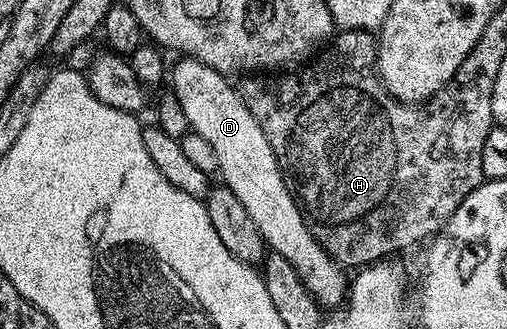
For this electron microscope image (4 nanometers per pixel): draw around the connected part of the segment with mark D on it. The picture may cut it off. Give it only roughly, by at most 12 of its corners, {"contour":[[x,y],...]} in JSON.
{"contour":[[170,68],[191,131],[306,290],[339,309],[345,269],[314,238],[231,79]]}

